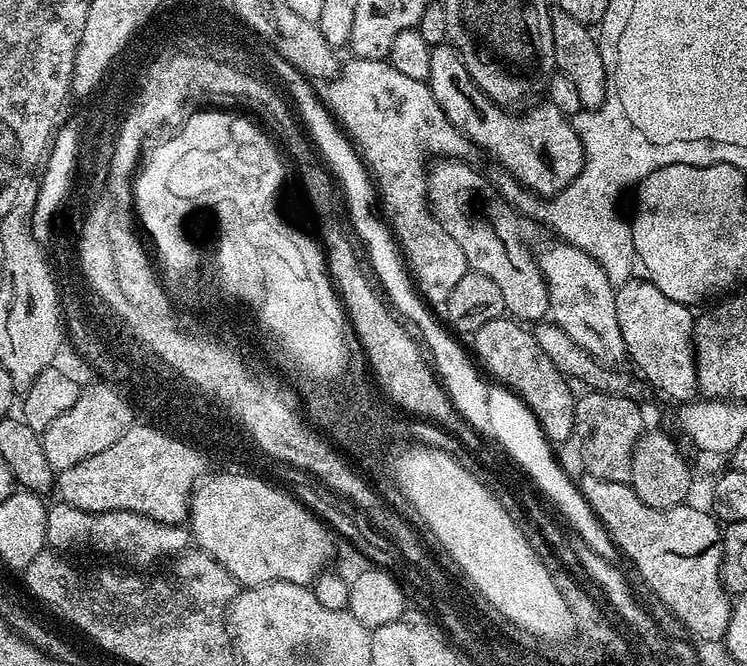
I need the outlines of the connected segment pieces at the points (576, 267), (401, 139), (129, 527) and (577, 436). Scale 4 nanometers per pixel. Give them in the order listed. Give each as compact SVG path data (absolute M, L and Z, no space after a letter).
M556 242L538 256L540 272L547 282L549 313L561 328L598 364L618 368L627 352L618 326L614 285L588 254L567 242Z
M349 59L349 64L339 69L331 80L327 81L328 111L335 117L336 123L346 133L361 160L375 183L378 193L378 204L382 209L382 216L392 231L396 243L406 257L407 267L411 278L420 295L429 305L440 306L447 300L450 290L458 286L458 282L470 271L466 262L466 254L458 247L458 242L442 230L442 226L432 215L428 207L428 173L426 165L431 158L468 158L474 152L474 145L467 136L463 136L454 125L442 114L442 108L423 80L406 78L394 66L383 60Z
M56 502L56 505L51 505L51 507L48 508L48 517L46 518L46 538L48 539L48 544L56 550L64 550L60 548L93 548L94 551L101 552L101 554L104 556L121 556L121 558L124 559L126 563L133 564L133 566L136 567L133 569L136 570L147 569L144 567L146 567L147 564L155 558L155 556L164 556L167 554L167 552L172 552L171 554L179 554L185 551L185 549L187 549L190 544L189 529L179 524L163 524L162 522L158 522L154 518L143 516L142 514L138 514L137 512L83 512L82 510L78 510L74 506L70 506L69 504L65 504L63 502Z
M585 391L576 401L576 413L574 414L574 444L580 447L580 460L584 463L583 471L587 475L598 478L602 482L632 483L632 451L636 441L645 431L642 422L641 405L636 405L631 400L631 395L616 395L614 393Z

